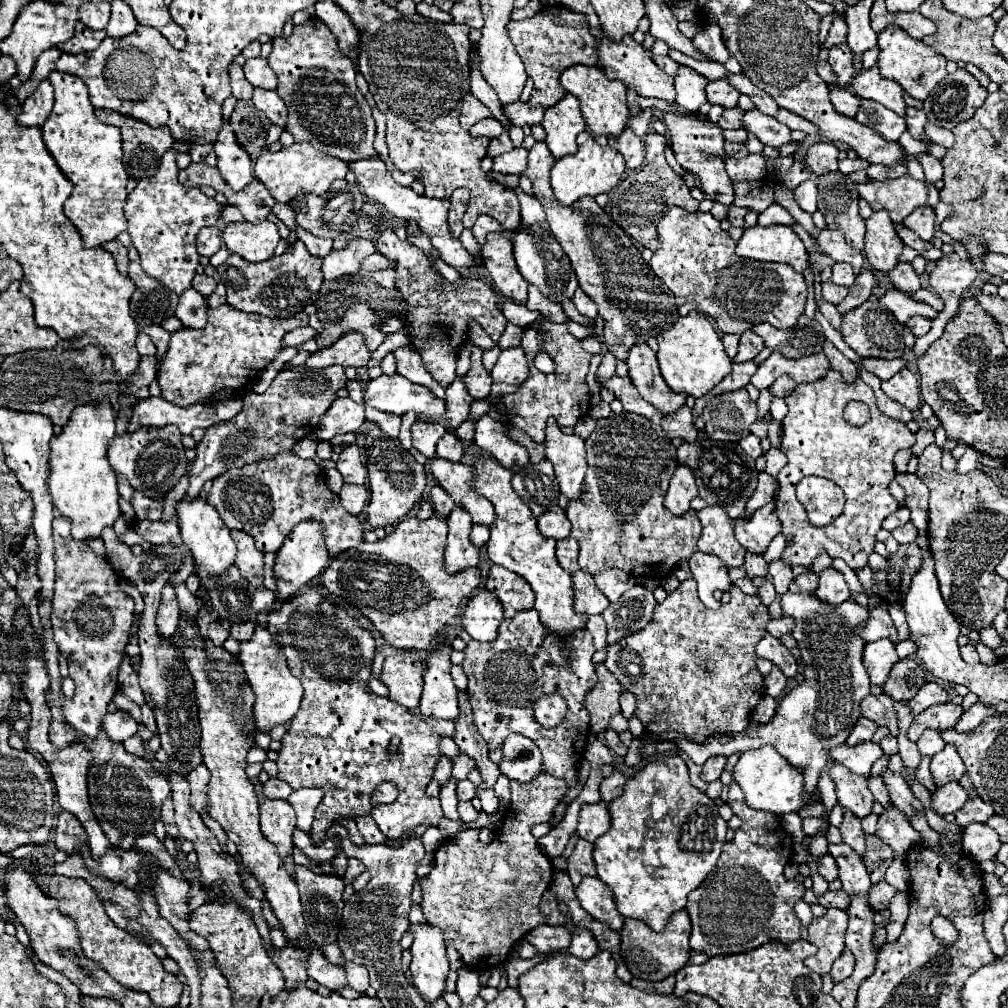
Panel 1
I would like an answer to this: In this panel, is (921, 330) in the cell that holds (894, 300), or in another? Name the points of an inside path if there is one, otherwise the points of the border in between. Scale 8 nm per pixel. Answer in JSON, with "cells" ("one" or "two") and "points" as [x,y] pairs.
{"cells":"two","points":[[907,325],[907,322],[912,317],[915,316],[922,316],[923,318],[928,318],[932,321]]}

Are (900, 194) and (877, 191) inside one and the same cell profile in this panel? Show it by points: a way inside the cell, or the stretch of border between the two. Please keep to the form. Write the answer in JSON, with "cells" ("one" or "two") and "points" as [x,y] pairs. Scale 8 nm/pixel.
{"cells":"one","points":[[888,195]]}

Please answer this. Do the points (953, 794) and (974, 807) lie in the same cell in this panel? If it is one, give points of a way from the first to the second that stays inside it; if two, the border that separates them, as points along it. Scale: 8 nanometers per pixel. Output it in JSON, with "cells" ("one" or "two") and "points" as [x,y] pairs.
{"cells":"two","points":[[944,817],[962,808],[963,804],[970,798],[971,793]]}

